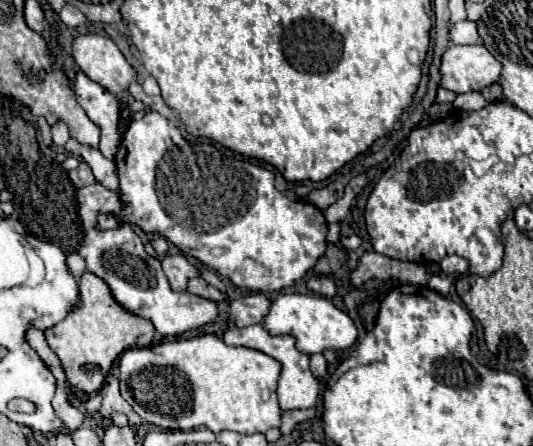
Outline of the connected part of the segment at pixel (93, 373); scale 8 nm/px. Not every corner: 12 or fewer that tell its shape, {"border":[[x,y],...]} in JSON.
{"border":[[93,273],[79,305],[45,331],[67,381],[101,389],[113,361],[153,325]]}

